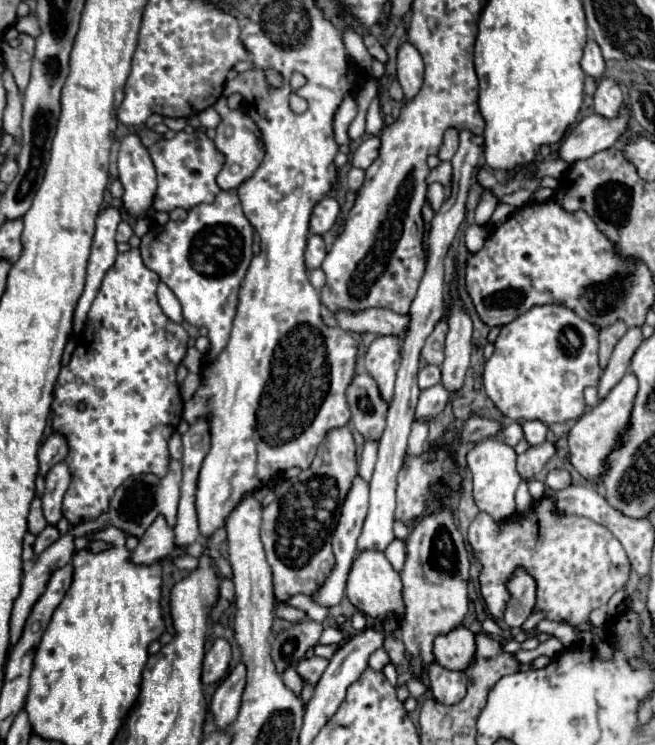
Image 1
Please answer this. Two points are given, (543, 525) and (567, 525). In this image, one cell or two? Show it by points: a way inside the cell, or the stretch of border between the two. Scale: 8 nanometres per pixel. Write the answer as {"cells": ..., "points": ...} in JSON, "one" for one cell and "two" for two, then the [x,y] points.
{"cells":"one","points":[[554,529]]}

